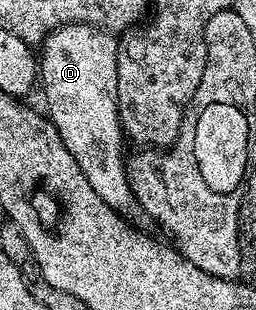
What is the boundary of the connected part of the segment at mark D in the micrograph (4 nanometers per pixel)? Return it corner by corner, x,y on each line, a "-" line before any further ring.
71,23
64,24
61,28
55,29
53,32
49,33
48,36
45,37
43,43
39,48
39,88
42,88
45,91
45,108
44,111
47,113
50,122
55,126
55,130
59,130
59,138
63,138
63,146
67,146
67,150
71,150
71,154
75,158
75,162
79,162
79,170
83,170
83,174
87,178
87,182
91,182
91,190
95,190
95,194
99,194
99,198
103,202
107,202
107,206
111,206
115,209
116,212
121,213
122,216
125,217
126,220
133,222
136,221
136,216
139,216
139,209
137,206
137,199
133,196
133,191
131,190
131,186
129,185
129,174
126,168
126,165
123,163
123,156
121,160
121,140
123,141
123,133
121,131
121,119
119,118
119,114
117,113
117,45
119,43
118,37
114,35
112,32
107,32
103,28
95,28
91,24
79,24
79,23

